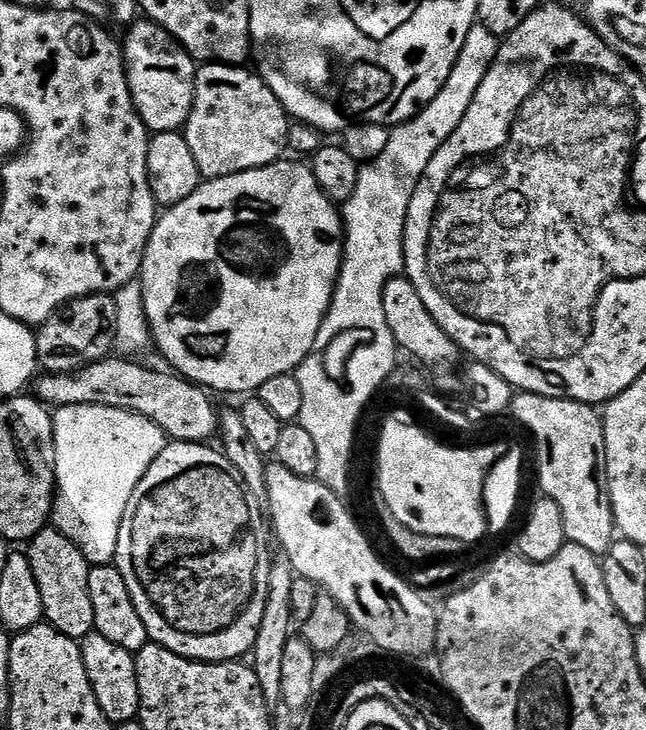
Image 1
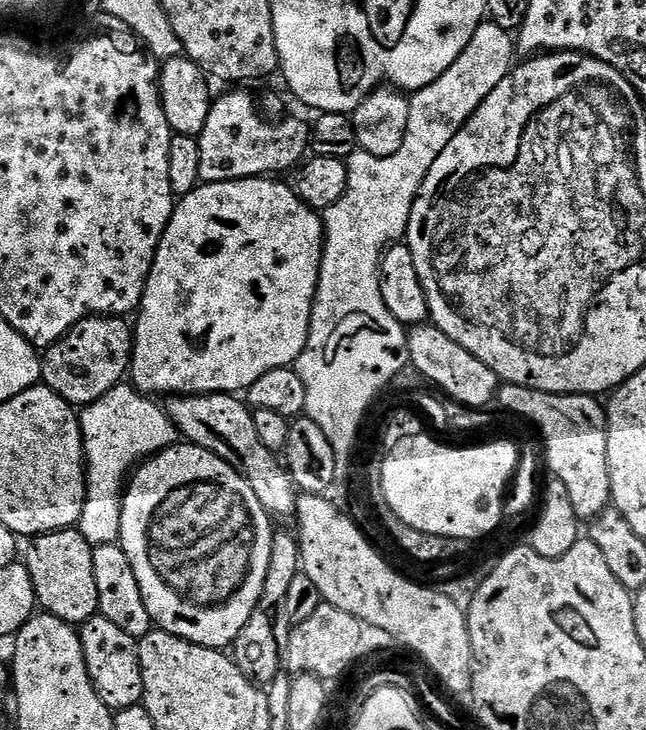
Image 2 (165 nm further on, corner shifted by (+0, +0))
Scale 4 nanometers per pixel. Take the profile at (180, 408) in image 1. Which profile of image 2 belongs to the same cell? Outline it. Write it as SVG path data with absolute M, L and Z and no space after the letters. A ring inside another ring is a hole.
M189 394L173 395L166 411L177 433L187 443L198 446L227 462L235 472L240 473L251 495L272 516L293 515L298 499L297 489L289 478L281 461L258 442L254 434L252 412L243 399L232 394Z

